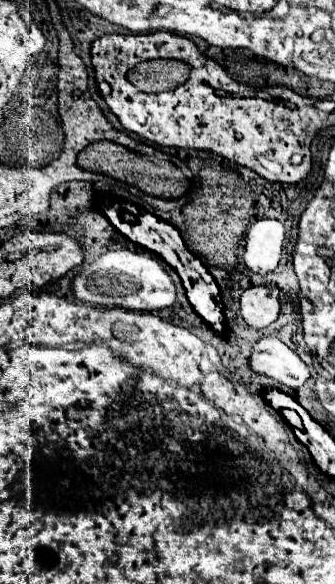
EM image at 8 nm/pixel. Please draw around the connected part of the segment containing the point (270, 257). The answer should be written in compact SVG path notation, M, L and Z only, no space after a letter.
M260 219L246 233L244 263L250 271L266 275L280 263L286 229L278 219Z

